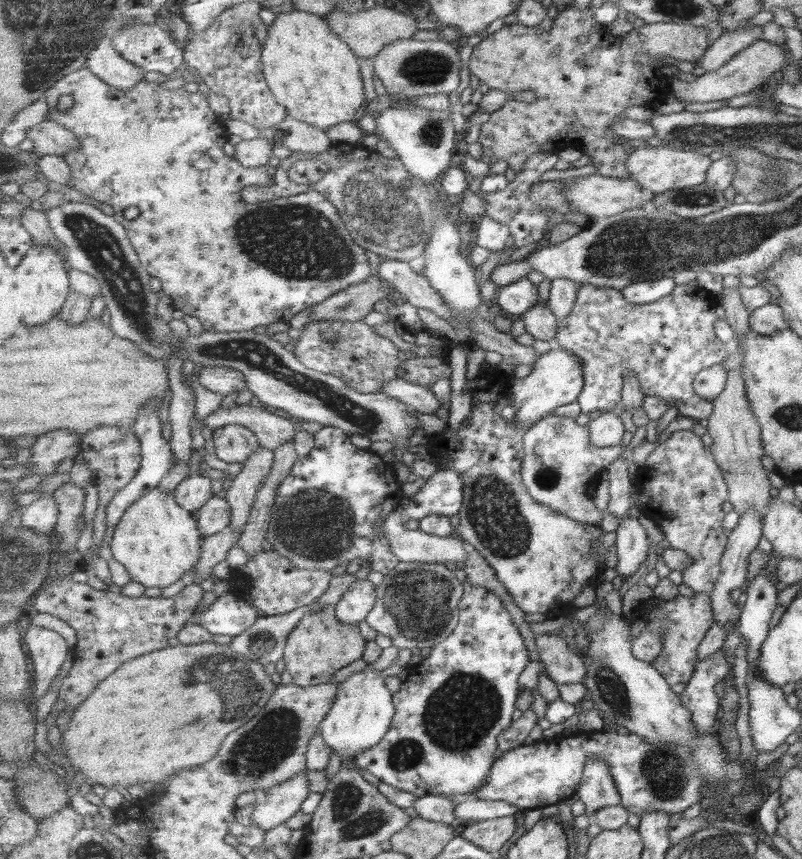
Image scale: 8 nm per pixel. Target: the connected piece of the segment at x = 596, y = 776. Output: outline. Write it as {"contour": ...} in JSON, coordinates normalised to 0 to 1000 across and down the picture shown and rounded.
{"contour":[[[736,885],[722,917],[722,931],[732,938],[731,949],[739,953],[751,941],[776,937],[777,927],[756,885]]]}

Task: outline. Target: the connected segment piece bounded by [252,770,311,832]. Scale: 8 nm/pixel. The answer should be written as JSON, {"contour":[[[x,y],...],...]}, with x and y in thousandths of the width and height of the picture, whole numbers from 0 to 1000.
{"contour":[[[382,896],[325,924],[327,932],[314,948],[315,960],[333,969],[355,960],[362,952],[378,943],[388,923],[385,915],[385,898]]]}

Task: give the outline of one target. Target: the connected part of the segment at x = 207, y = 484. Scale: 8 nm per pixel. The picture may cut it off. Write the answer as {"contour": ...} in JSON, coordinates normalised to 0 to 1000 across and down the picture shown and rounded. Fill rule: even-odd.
{"contour":[[[254,553],[232,555],[218,574],[221,583],[243,601],[268,579],[266,558]]]}

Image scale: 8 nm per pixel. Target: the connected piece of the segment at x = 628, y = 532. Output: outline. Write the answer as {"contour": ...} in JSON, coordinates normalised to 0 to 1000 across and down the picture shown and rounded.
{"contour":[[[791,598],[778,602],[769,618],[772,655],[768,661],[778,673],[784,673],[791,671],[808,652],[813,640],[813,629],[803,610],[799,610],[796,601]]]}

